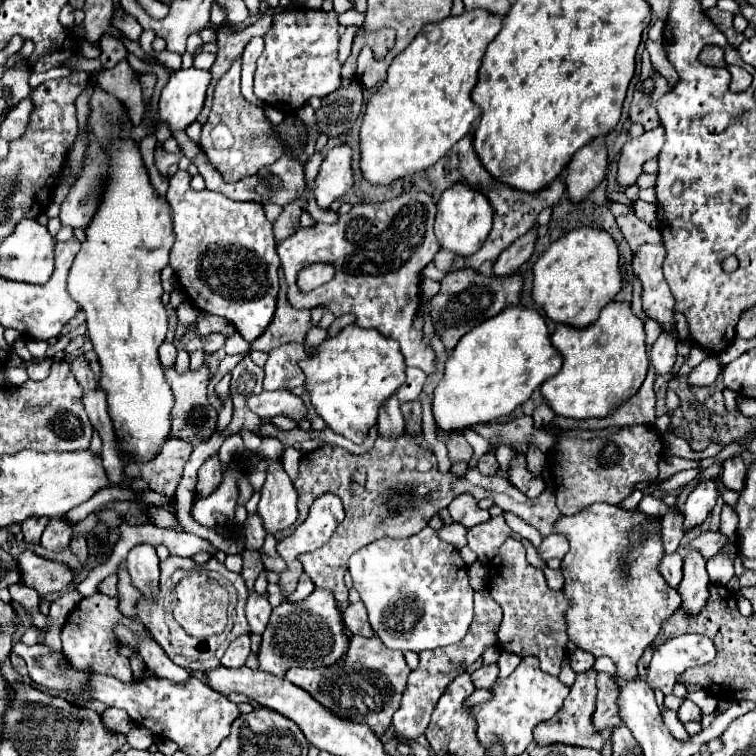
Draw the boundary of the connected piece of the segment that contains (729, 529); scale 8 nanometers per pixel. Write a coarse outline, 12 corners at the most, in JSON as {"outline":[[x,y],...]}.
{"outline":[[724,503],[720,531],[728,537],[718,553],[726,551],[736,539],[738,517],[734,509]]}

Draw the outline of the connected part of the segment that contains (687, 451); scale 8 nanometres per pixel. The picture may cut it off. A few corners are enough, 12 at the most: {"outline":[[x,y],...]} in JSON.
{"outline":[[668,432],[664,454],[698,462],[714,457],[718,445],[702,452],[693,451],[685,440]]}

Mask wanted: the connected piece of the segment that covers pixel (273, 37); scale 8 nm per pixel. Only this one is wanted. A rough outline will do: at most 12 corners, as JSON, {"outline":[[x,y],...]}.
{"outline":[[336,11],[272,19],[254,95],[280,111],[340,89]]}

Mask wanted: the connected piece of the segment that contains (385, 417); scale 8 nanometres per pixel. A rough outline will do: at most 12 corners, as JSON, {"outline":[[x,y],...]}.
{"outline":[[388,397],[378,411],[378,431],[390,439],[406,427],[400,401]]}

